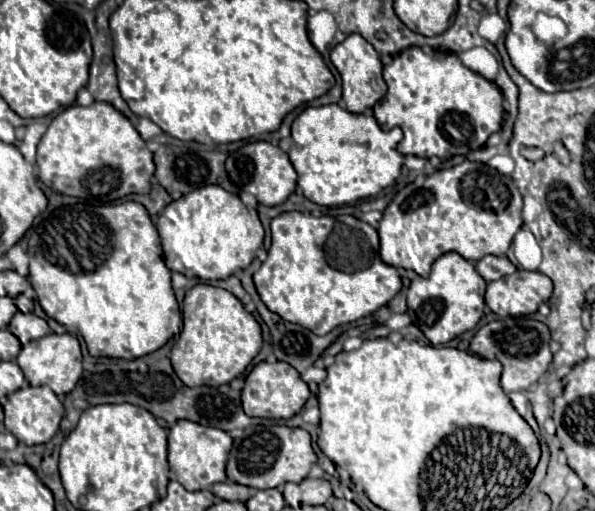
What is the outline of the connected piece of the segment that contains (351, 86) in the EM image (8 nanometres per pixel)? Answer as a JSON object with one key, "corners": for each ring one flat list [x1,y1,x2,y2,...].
{"corners":[[354,34,348,36,344,42,336,44,330,52,330,60,336,66,336,70,342,76,342,86,344,86,344,106,348,112,360,114,366,108,372,108,376,102,380,102,386,94,386,82,382,80,382,62,378,52,372,48,372,44,368,44,366,40,362,40,362,36]]}

